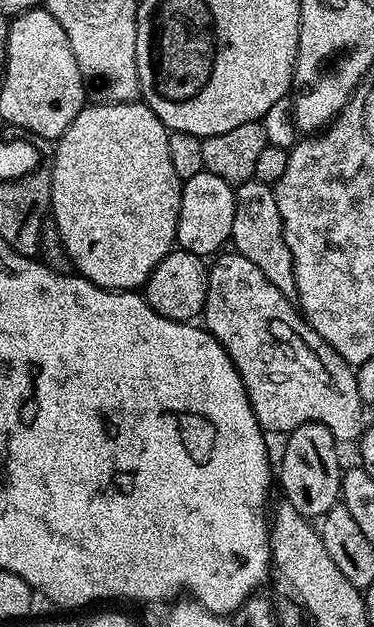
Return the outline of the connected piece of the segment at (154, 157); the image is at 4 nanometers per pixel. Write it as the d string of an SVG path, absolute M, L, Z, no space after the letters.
M90 102L80 110L80 114L76 114L76 118L72 122L72 126L68 126L68 130L64 130L64 134L59 136L52 148L52 157L54 156L54 164L49 165L50 169L50 210L52 213L52 221L58 227L59 237L62 239L62 244L66 248L67 254L73 264L73 271L79 276L83 276L85 280L91 280L97 288L108 288L111 290L138 290L145 285L146 280L152 274L152 270L156 270L156 266L171 252L175 247L178 238L178 219L180 218L180 198L182 197L182 181L176 174L176 169L172 166L172 157L168 154L168 138L170 132L166 125L160 122L160 118L154 113L145 102L131 102L129 104L112 104L109 102Z

